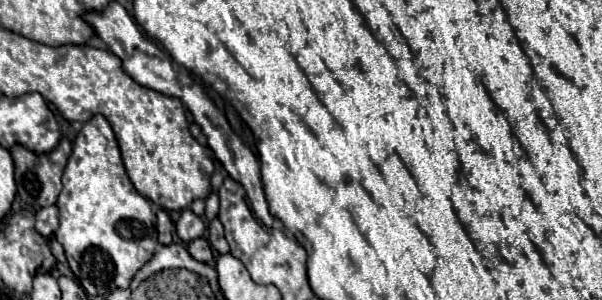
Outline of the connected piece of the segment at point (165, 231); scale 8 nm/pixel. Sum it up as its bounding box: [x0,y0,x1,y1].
[157,210,173,244]

